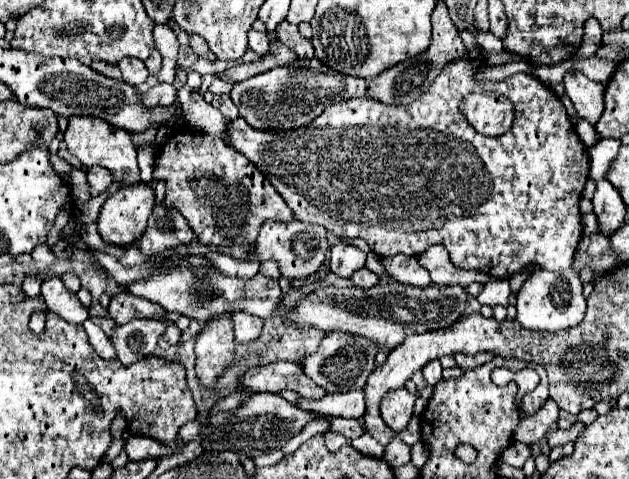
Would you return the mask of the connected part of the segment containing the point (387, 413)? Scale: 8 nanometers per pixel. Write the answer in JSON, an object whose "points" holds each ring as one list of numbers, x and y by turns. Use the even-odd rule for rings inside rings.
{"points":[[400,388,394,392,388,392,380,404,380,413,382,420,394,430,400,432,408,426,414,410,414,400,416,396,410,394,408,390]]}

